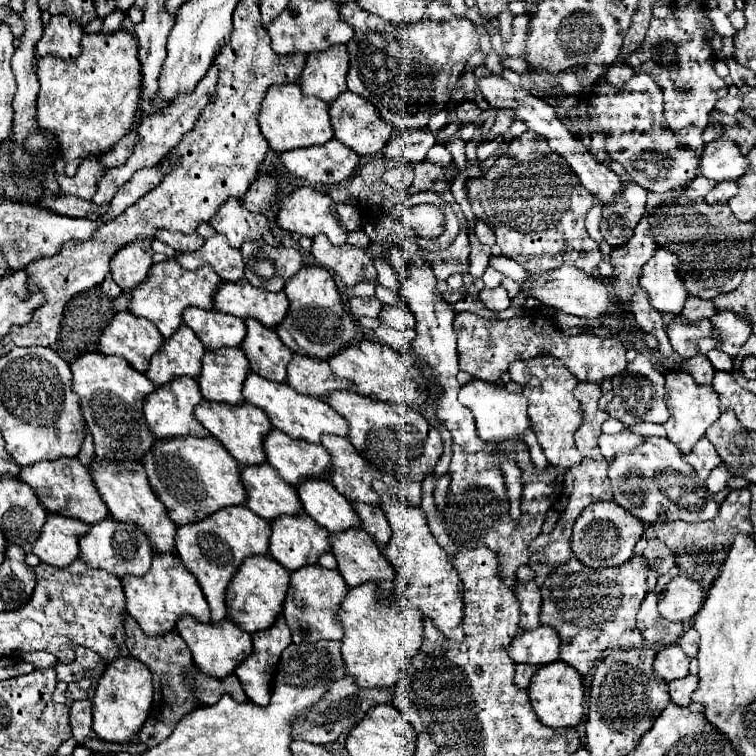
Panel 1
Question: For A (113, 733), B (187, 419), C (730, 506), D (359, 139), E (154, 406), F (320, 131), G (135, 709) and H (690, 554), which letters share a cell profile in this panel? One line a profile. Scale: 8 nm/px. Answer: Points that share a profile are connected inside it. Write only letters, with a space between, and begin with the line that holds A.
A G
B E
C H
D
F

